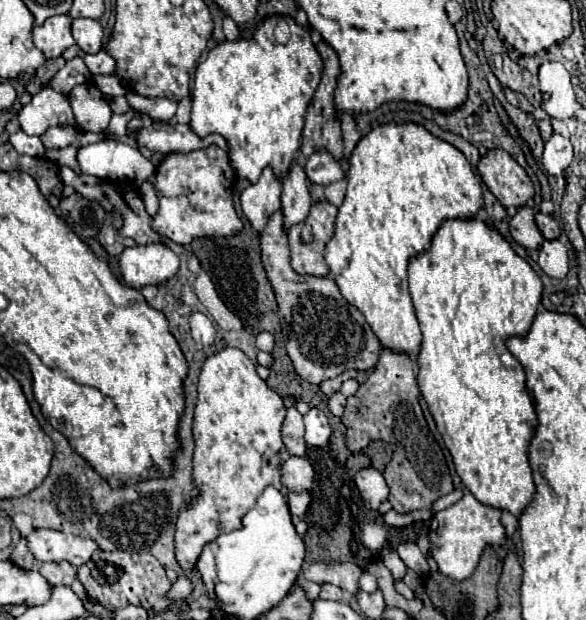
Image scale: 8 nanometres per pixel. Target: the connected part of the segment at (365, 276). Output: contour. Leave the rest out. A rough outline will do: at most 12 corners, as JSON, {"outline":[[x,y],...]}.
{"outline":[[415,123],[349,157],[325,245],[343,297],[419,353],[411,255],[473,217],[465,155]]}

